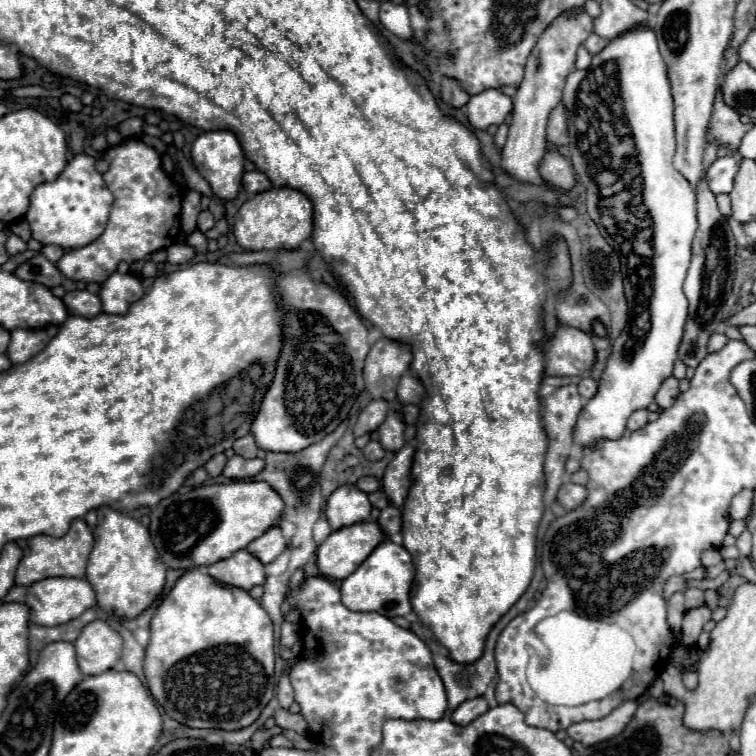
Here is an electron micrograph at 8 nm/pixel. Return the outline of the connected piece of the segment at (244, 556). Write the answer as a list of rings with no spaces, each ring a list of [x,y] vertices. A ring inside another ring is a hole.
[[[246,549],[236,551],[230,559],[210,565],[206,573],[224,585],[240,587],[246,591],[250,591],[254,585],[262,585],[266,579],[264,565]]]

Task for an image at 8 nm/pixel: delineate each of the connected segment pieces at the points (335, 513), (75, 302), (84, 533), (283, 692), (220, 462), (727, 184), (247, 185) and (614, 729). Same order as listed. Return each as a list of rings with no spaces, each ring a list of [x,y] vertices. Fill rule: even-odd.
[[[342,485],[338,487],[328,503],[326,503],[326,519],[332,529],[340,529],[342,525],[352,525],[358,521],[370,519],[372,505],[368,501],[368,495],[356,485]]]
[[[82,289],[82,291],[70,291],[62,297],[62,301],[66,303],[68,311],[72,315],[80,315],[80,317],[94,317],[98,313],[102,313],[102,301],[98,295]]]
[[[76,519],[70,527],[70,531],[60,537],[48,537],[48,535],[36,535],[28,539],[28,547],[24,551],[24,559],[18,565],[16,571],[16,585],[32,585],[36,581],[42,581],[46,577],[76,577],[84,579],[86,577],[86,565],[88,565],[88,555],[94,545],[94,533],[86,525],[84,519]]]
[[[288,675],[280,677],[280,683],[278,683],[278,701],[280,701],[280,705],[284,709],[288,709],[292,705],[292,701],[294,701],[294,691],[292,691]]]
[[[218,453],[218,455],[214,455],[214,457],[204,465],[204,469],[210,473],[210,477],[218,477],[218,475],[222,473],[226,461],[228,461],[226,455],[224,455],[224,453]]]
[[[726,155],[718,157],[712,167],[708,169],[708,185],[712,193],[730,193],[734,185],[734,177],[738,173],[738,157],[736,155]]]
[[[250,171],[250,173],[244,173],[242,187],[246,189],[246,193],[256,195],[256,193],[272,189],[272,183],[268,181],[268,177],[262,171]]]
[[[624,701],[620,707],[616,707],[604,719],[574,723],[566,729],[566,733],[574,741],[580,741],[582,745],[596,745],[596,743],[608,741],[608,739],[612,739],[624,731],[628,721],[634,717],[636,709],[638,709],[636,701]]]

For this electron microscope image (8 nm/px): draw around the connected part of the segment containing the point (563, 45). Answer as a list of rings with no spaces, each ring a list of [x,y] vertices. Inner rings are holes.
[[[580,13],[576,17],[558,17],[554,23],[542,33],[540,41],[536,43],[528,65],[522,85],[514,95],[514,111],[512,111],[512,125],[508,133],[508,141],[502,149],[502,169],[520,183],[544,185],[540,177],[540,161],[548,151],[546,143],[546,121],[550,111],[560,103],[564,81],[574,71],[574,59],[578,47],[592,35],[592,19],[588,13]]]

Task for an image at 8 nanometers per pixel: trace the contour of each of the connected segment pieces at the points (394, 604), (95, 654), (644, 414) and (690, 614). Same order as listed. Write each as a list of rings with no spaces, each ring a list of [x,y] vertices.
[[[386,539],[370,553],[370,557],[352,575],[348,575],[342,581],[340,585],[342,603],[352,611],[362,611],[362,613],[376,611],[386,617],[408,615],[412,611],[410,605],[412,579],[414,579],[414,567],[410,553],[402,545],[396,545],[390,539]]]
[[[92,621],[74,641],[82,675],[98,675],[112,669],[122,653],[122,637],[104,621]]]
[[[638,409],[638,411],[634,411],[634,413],[630,415],[630,419],[628,419],[628,423],[626,423],[626,429],[628,429],[628,431],[636,431],[636,429],[644,427],[646,421],[648,421],[648,409]]]
[[[700,605],[700,607],[694,607],[694,609],[686,611],[686,615],[684,615],[684,629],[682,629],[686,645],[692,645],[698,639],[702,627],[710,621],[710,613],[712,611],[706,605]]]

